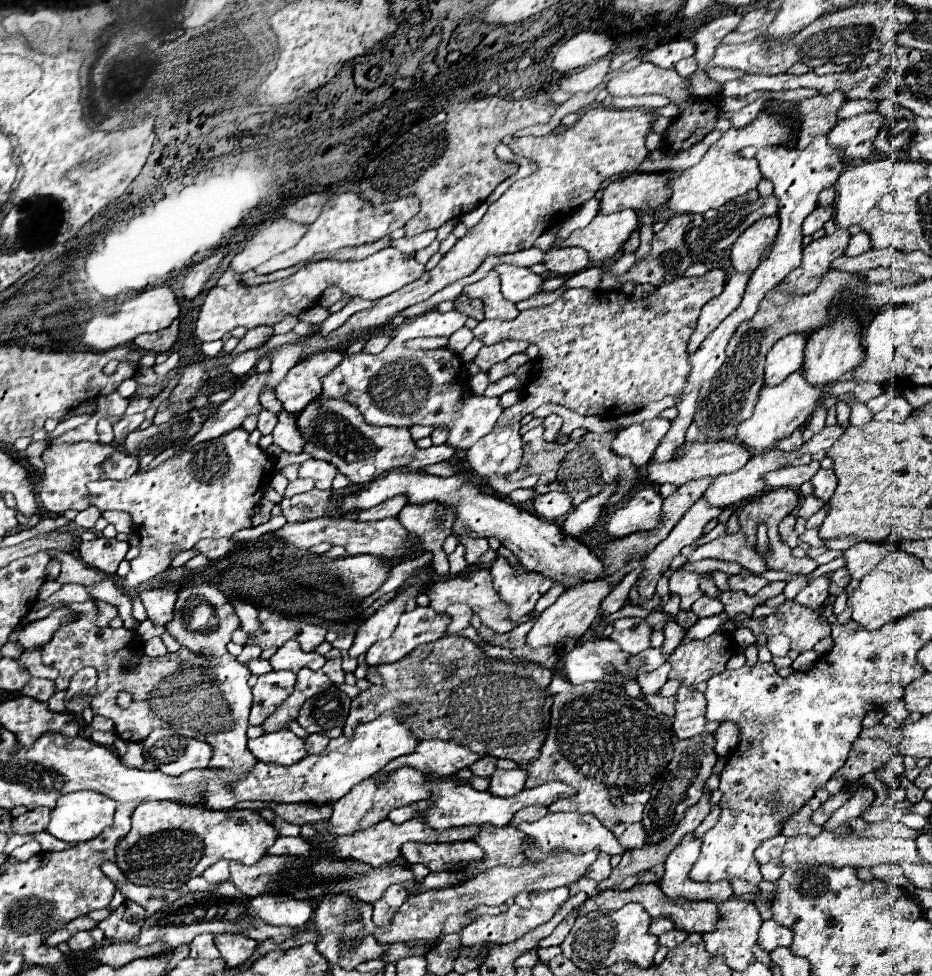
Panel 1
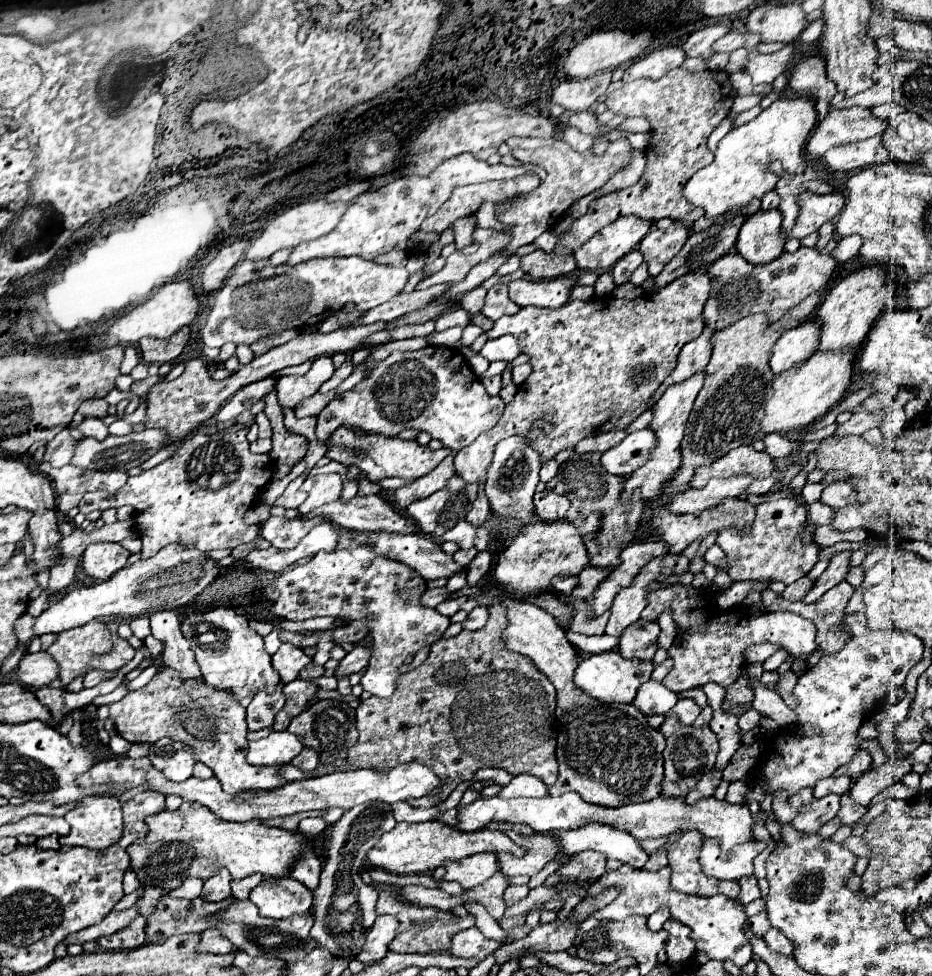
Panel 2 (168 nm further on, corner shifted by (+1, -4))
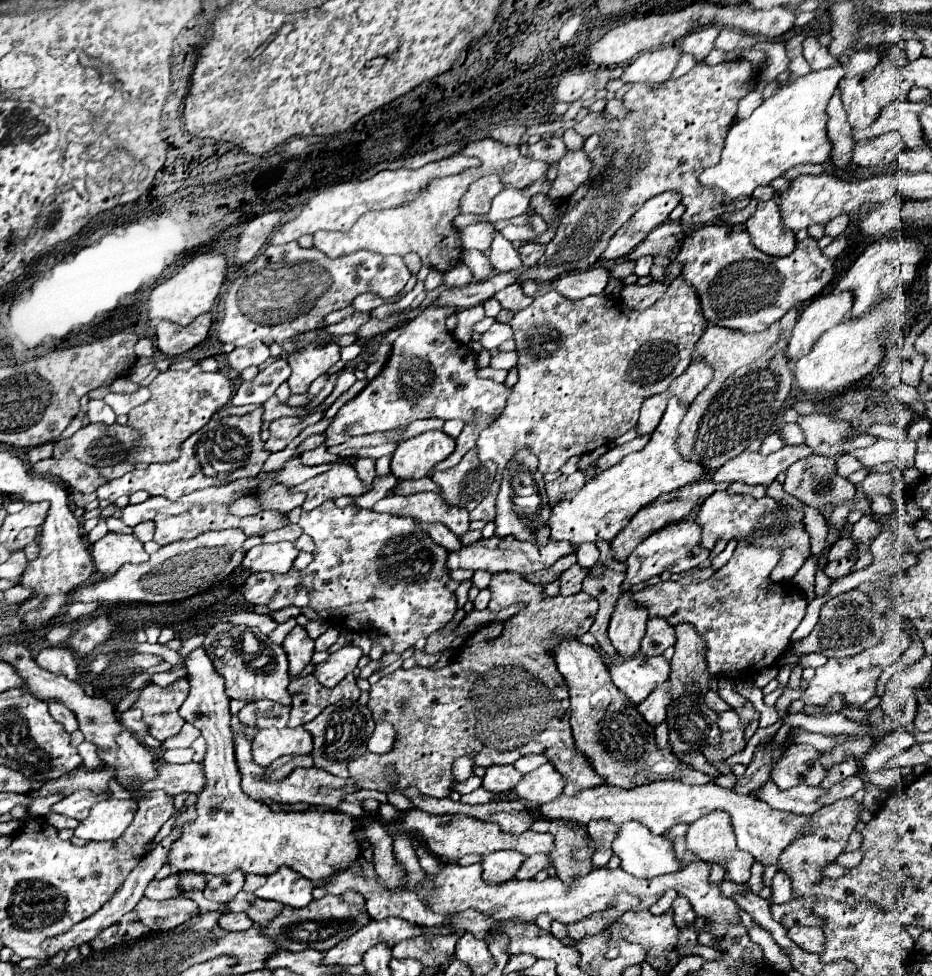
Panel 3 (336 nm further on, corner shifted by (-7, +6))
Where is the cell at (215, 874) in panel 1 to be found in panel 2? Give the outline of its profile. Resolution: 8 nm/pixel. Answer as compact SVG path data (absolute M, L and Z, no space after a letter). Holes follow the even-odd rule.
M222 868L216 876L212 876L212 878L208 878L204 882L202 900L206 900L206 902L222 902L222 900L230 898L232 896L230 894L230 880L232 880L230 872Z

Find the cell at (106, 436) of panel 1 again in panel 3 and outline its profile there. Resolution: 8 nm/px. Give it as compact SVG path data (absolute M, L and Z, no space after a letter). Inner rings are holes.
M90 400L86 410L78 412L78 418L88 420L88 422L102 422L108 426L116 422L116 414L112 412L112 408L104 400Z

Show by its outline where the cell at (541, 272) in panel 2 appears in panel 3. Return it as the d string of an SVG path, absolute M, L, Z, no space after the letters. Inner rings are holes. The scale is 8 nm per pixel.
M524 244L518 252L520 252L520 258L524 262L524 268L530 268L530 266L536 266L538 260L544 256L544 250L546 246L544 244Z

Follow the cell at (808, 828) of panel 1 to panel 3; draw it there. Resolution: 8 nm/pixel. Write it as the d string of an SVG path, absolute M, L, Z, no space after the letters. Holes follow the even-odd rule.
M790 746L778 766L770 772L770 780L780 788L788 790L798 784L818 786L826 778L826 770L818 760L818 750L814 746Z

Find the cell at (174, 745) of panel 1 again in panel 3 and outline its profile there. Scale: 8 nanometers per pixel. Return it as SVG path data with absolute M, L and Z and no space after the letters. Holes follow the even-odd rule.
M178 748L178 750L166 750L162 754L162 760L168 764L188 764L192 762L194 750L192 748Z

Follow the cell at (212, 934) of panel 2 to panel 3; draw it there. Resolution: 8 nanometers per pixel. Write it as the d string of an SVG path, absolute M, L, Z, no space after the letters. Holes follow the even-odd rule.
M222 914L220 916L220 928L230 930L230 932L240 932L240 930L248 930L254 922L246 916L246 914Z

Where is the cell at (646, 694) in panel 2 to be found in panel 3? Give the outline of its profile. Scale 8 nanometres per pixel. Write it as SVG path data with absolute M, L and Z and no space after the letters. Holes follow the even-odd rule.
M666 680L660 686L656 686L642 704L638 704L638 710L640 714L644 714L644 720L650 726L656 726L666 718L666 708L670 702L672 702L672 686Z

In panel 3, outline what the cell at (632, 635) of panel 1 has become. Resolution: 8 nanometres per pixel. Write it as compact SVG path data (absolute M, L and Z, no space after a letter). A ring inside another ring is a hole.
M650 618L646 624L646 634L642 638L640 652L644 656L660 656L674 642L674 626L668 624L668 620L664 618Z

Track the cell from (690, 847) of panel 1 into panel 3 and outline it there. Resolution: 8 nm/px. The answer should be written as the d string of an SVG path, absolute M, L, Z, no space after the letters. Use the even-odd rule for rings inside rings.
M714 810L712 814L706 814L688 826L686 850L696 854L702 862L712 862L712 864L722 866L726 872L724 878L730 882L740 884L740 882L748 882L748 878L750 878L750 866L752 866L754 858L736 848L736 840L732 834L732 824L728 822L728 814L724 814L720 810Z

